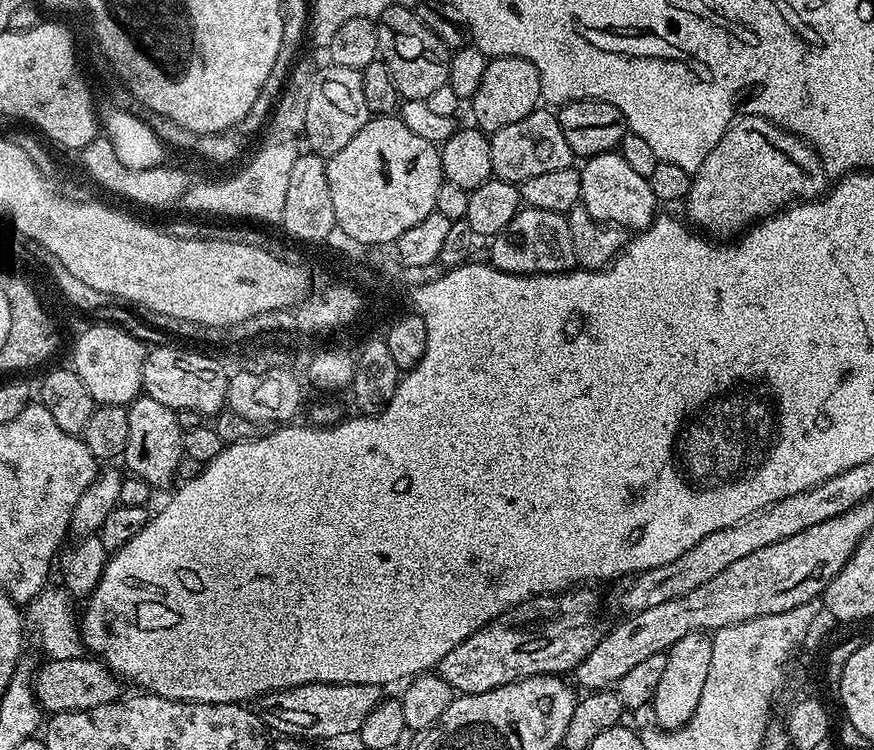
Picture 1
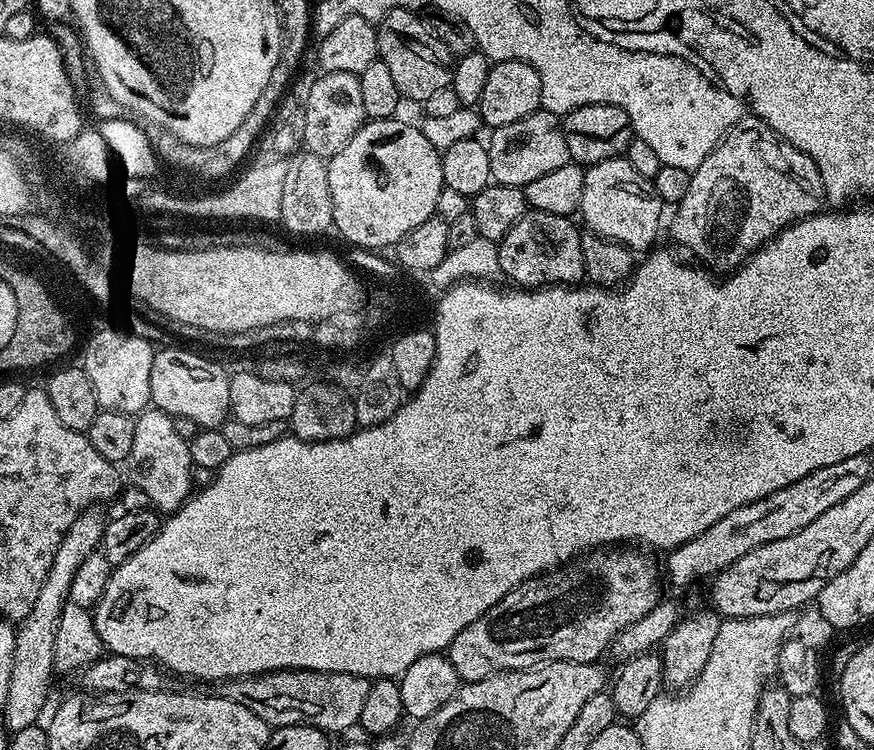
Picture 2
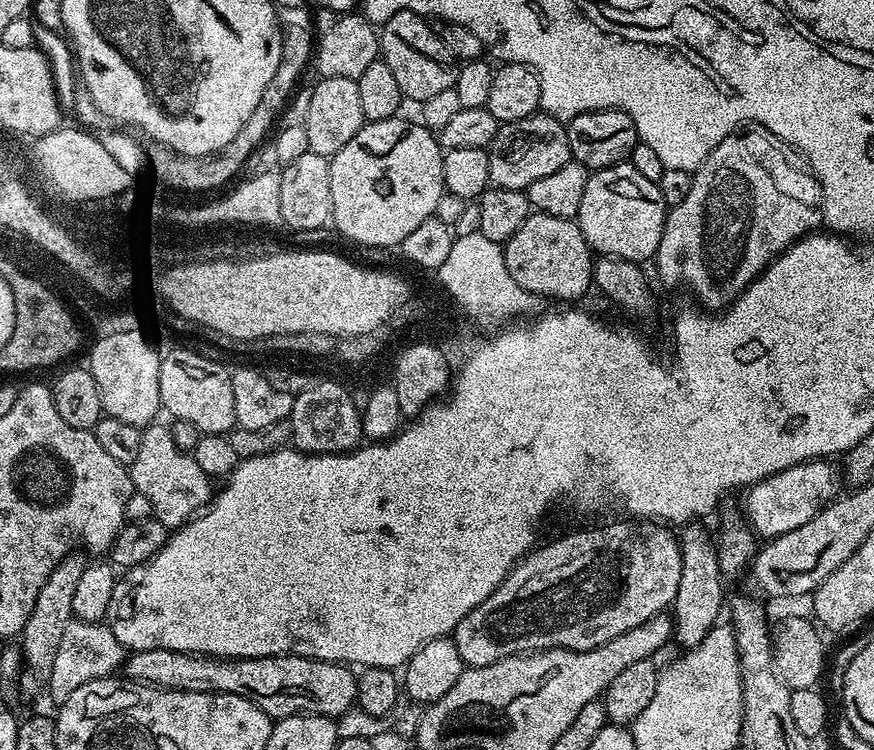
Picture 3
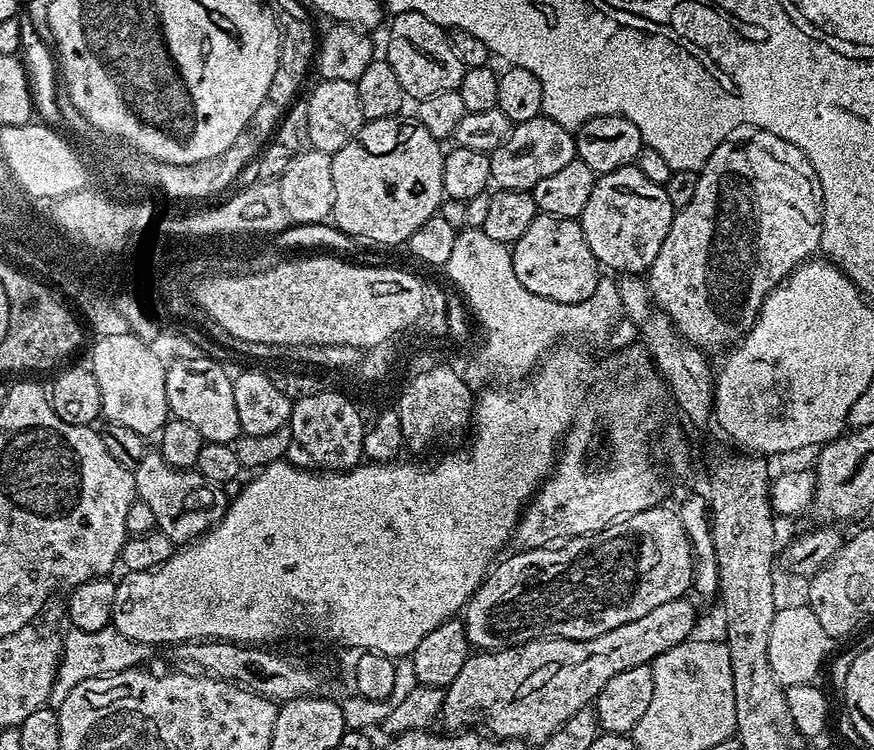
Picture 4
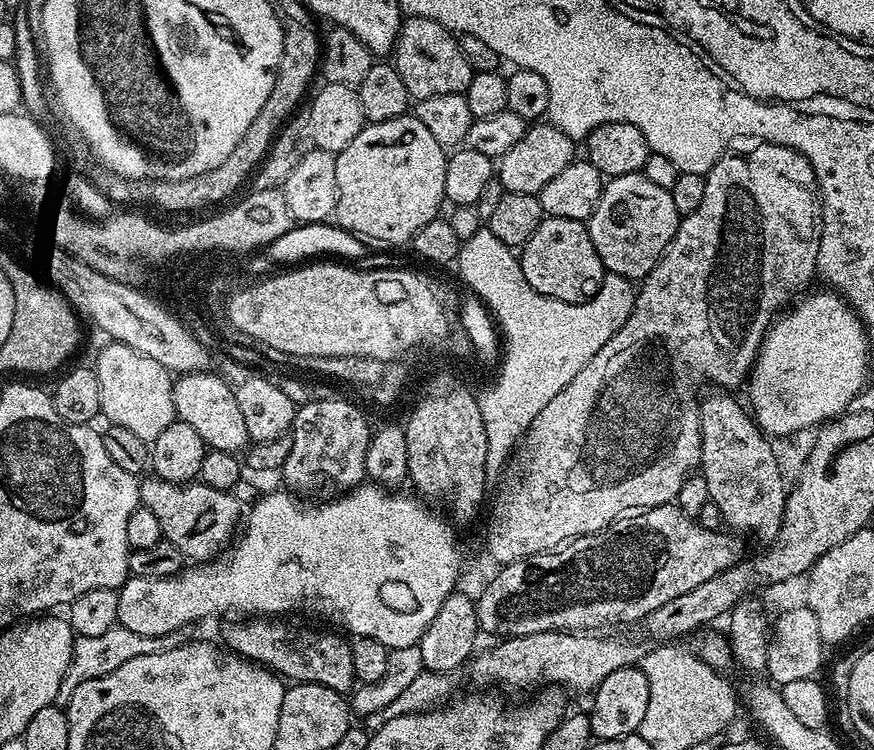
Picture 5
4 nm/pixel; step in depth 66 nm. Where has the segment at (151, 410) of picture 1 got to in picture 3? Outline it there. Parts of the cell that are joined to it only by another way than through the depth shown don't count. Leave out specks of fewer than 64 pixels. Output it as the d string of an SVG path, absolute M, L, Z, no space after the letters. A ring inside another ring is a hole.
M153 422L141 431L137 457L132 461L130 471L133 489L146 494L154 519L169 530L180 528L214 499L213 481L198 467L198 462L194 462L191 451L177 446L171 427L164 425L163 428L160 422Z

